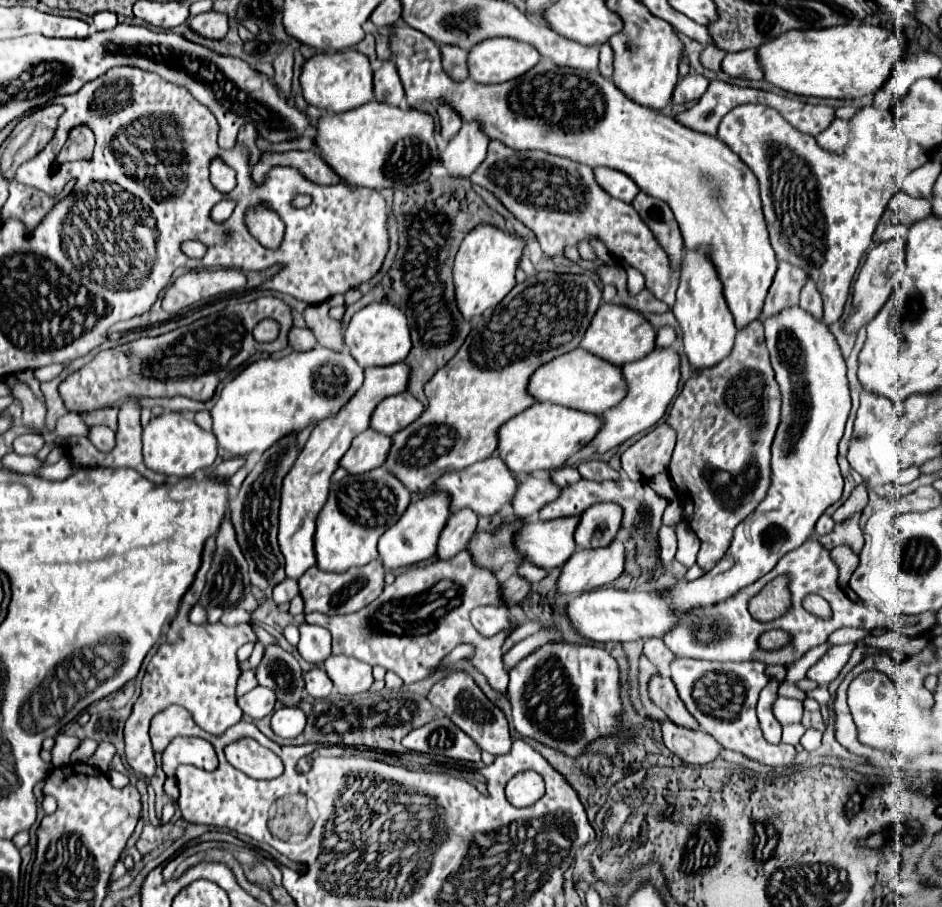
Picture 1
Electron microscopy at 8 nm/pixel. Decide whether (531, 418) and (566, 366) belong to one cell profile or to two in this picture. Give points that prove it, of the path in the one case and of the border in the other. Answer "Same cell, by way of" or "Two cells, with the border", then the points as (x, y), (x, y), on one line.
Two cells, with the border (537, 402), (550, 402), (556, 405), (561, 405), (572, 409), (585, 411), (586, 413), (593, 413), (594, 415), (602, 416)

